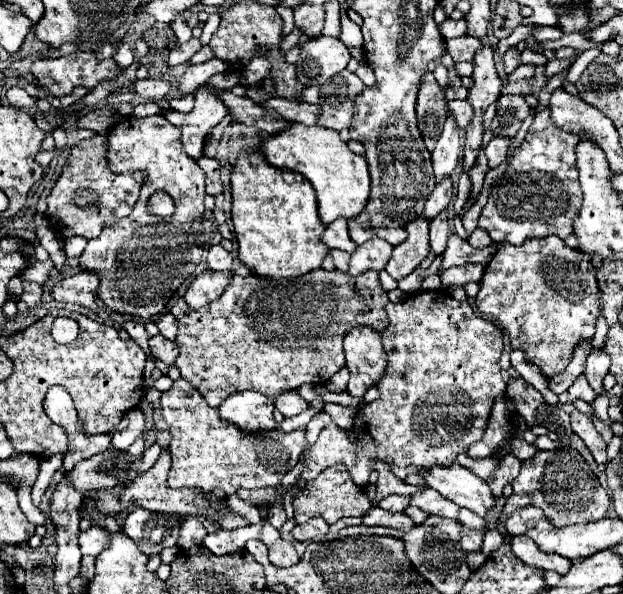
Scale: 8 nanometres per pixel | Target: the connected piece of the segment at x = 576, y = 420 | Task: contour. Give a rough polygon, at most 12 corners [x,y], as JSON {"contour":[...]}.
{"contour":[[574,410],[572,430],[606,468],[606,442],[586,414]]}

